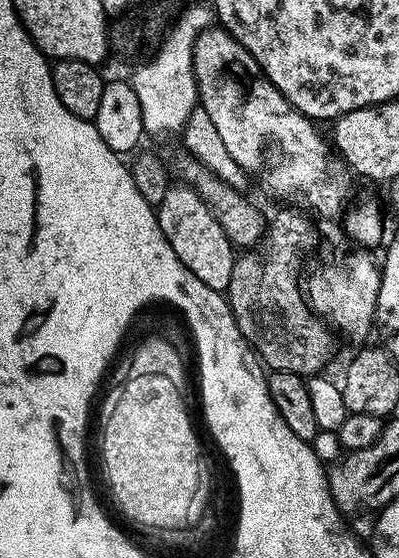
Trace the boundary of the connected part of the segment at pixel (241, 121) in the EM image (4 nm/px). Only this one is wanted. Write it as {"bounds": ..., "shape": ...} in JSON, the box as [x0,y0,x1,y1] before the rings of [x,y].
{"bounds":[193,25,347,215],"shape":[[[212,25],[212,26],[209,26],[209,27],[207,27],[207,28],[205,28],[205,30],[204,30],[204,31],[203,31],[203,32],[202,32],[202,33],[200,33],[200,35],[199,35],[199,36],[198,36],[198,37],[197,37],[197,41],[196,41],[196,42],[195,42],[195,44],[194,44],[194,45],[193,45],[193,69],[194,69],[194,70],[195,70],[195,75],[196,75],[196,85],[197,85],[197,87],[198,87],[198,102],[199,102],[199,103],[200,103],[200,104],[202,104],[202,105],[203,105],[203,106],[204,106],[204,107],[205,107],[205,110],[206,110],[206,112],[208,112],[208,113],[209,113],[209,116],[210,116],[210,118],[211,118],[211,120],[213,120],[213,122],[214,122],[214,126],[215,126],[215,128],[216,128],[216,129],[217,129],[217,130],[218,130],[218,135],[220,135],[220,137],[221,137],[221,138],[222,138],[222,142],[223,142],[223,143],[224,143],[224,145],[225,145],[225,146],[226,146],[226,148],[227,148],[227,150],[228,150],[228,151],[229,151],[229,156],[231,156],[231,157],[233,157],[233,161],[235,161],[235,162],[236,162],[236,165],[237,165],[237,166],[239,166],[239,167],[240,167],[240,168],[241,168],[241,169],[242,169],[242,170],[243,170],[243,171],[244,171],[244,173],[245,173],[245,174],[246,174],[246,175],[247,175],[247,176],[248,176],[248,177],[250,177],[250,178],[251,178],[251,179],[252,179],[252,180],[254,180],[254,182],[255,182],[255,179],[256,179],[256,181],[257,181],[257,182],[259,182],[259,183],[260,183],[260,185],[261,185],[261,186],[263,186],[263,187],[264,187],[264,189],[265,189],[265,190],[267,190],[267,191],[268,191],[268,193],[269,193],[269,194],[271,194],[271,195],[272,195],[272,197],[273,197],[273,198],[275,198],[275,199],[296,199],[296,201],[297,201],[297,202],[299,202],[299,203],[300,203],[300,205],[301,205],[301,206],[303,206],[303,207],[312,207],[312,209],[313,209],[313,210],[315,210],[315,211],[320,211],[320,213],[321,213],[321,214],[323,214],[323,215],[335,215],[335,214],[337,214],[337,213],[338,213],[338,211],[339,211],[339,210],[340,210],[340,211],[339,211],[339,213],[338,213],[338,215],[339,215],[339,214],[340,214],[340,212],[342,212],[342,211],[343,211],[343,210],[344,210],[344,207],[345,207],[345,204],[344,204],[344,205],[343,205],[343,202],[345,202],[345,201],[346,201],[346,199],[347,199],[347,179],[346,179],[346,177],[345,177],[345,176],[343,176],[343,175],[338,175],[338,173],[337,173],[337,172],[335,172],[335,167],[334,167],[334,165],[333,165],[333,164],[331,164],[331,159],[330,159],[330,157],[329,157],[329,156],[327,156],[327,147],[328,147],[328,144],[327,144],[327,143],[326,143],[326,142],[325,142],[325,139],[324,139],[324,143],[325,143],[325,144],[323,144],[323,139],[322,139],[322,137],[321,137],[321,136],[319,136],[319,131],[318,131],[318,129],[317,129],[317,128],[315,128],[315,127],[318,127],[318,126],[316,126],[316,124],[315,124],[315,123],[314,123],[314,122],[312,122],[312,120],[310,120],[310,119],[308,119],[308,118],[307,118],[307,116],[305,116],[305,115],[302,115],[302,113],[301,113],[301,112],[299,112],[299,111],[298,111],[298,109],[297,109],[297,108],[295,108],[295,106],[294,106],[294,105],[292,105],[292,104],[291,104],[291,102],[290,102],[290,101],[288,101],[288,100],[287,100],[287,99],[286,99],[286,97],[284,97],[284,95],[283,95],[283,94],[281,94],[281,92],[280,92],[280,91],[279,91],[279,90],[278,90],[278,89],[277,89],[277,88],[276,88],[276,87],[275,87],[275,86],[273,86],[273,84],[272,84],[272,83],[271,83],[271,82],[270,82],[270,81],[269,81],[269,80],[267,80],[267,75],[266,75],[266,74],[265,74],[265,72],[263,72],[263,70],[261,70],[261,68],[260,68],[260,67],[259,67],[259,66],[258,66],[258,65],[257,65],[257,61],[256,61],[256,60],[255,60],[255,59],[254,59],[254,57],[253,57],[253,56],[251,56],[251,55],[250,55],[250,54],[249,54],[249,53],[248,53],[248,51],[247,51],[247,50],[246,50],[246,49],[245,49],[245,48],[244,48],[244,47],[243,47],[243,46],[242,46],[242,45],[240,45],[240,44],[239,44],[239,42],[237,42],[237,41],[236,41],[236,39],[234,39],[234,38],[233,38],[233,37],[232,37],[232,36],[231,36],[231,34],[230,34],[230,33],[229,33],[229,32],[228,32],[228,31],[226,31],[226,30],[225,30],[225,28],[223,28],[223,26],[221,26],[221,25]]]}

